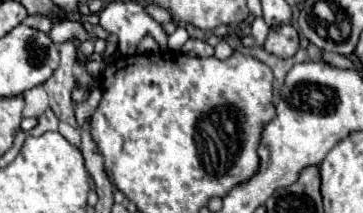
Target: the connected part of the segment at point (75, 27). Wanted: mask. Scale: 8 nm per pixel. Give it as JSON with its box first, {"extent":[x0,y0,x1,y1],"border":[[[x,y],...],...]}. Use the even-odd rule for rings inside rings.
{"extent":[47,20,89,44],"border":[[[65,20],[65,22],[59,22],[55,24],[49,34],[47,34],[55,44],[63,44],[67,40],[75,40],[75,42],[85,42],[89,40],[89,34],[83,30],[83,26],[79,22],[71,22],[71,20]]]}

